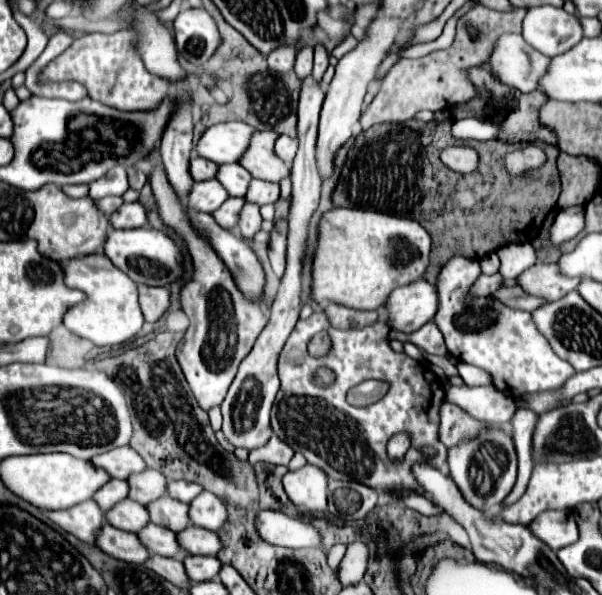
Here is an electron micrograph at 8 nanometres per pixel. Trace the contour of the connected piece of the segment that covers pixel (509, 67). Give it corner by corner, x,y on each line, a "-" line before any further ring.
502,35
494,47
492,61
486,65
496,79
516,87
520,91
540,89
540,77
548,71
552,59
540,55
536,49
524,43
522,35

